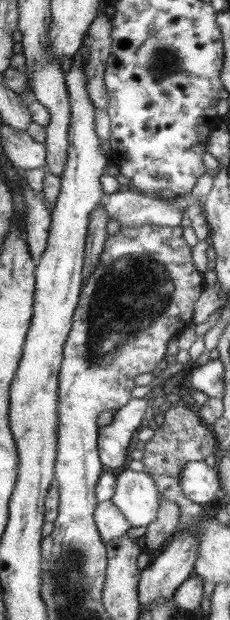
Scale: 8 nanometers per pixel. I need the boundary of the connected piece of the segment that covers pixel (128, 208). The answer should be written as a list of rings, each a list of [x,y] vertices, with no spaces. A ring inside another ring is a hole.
[[[122,188],[108,195],[104,209],[109,219],[117,221],[120,224],[120,228],[151,226],[178,227],[181,225],[182,217],[186,214],[187,209],[194,205],[194,203],[197,203],[197,199],[202,203],[203,198],[197,198],[190,193],[184,196],[176,196],[174,199],[166,201],[166,199],[159,196],[151,197],[133,189]]]

